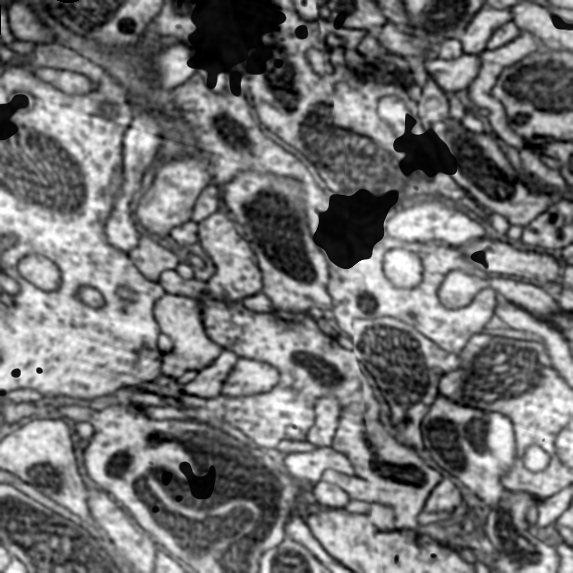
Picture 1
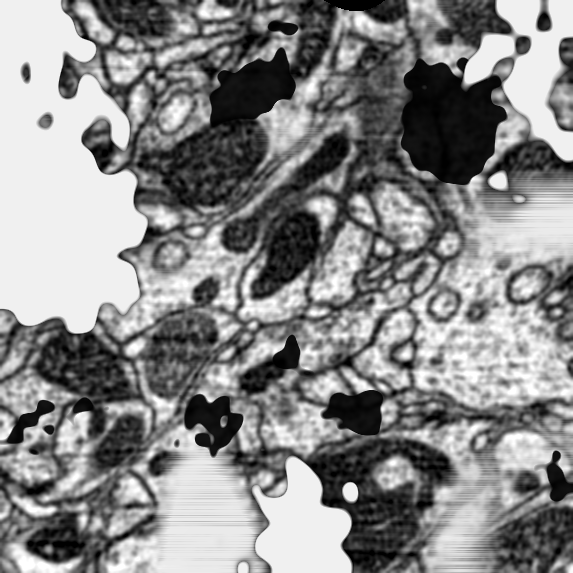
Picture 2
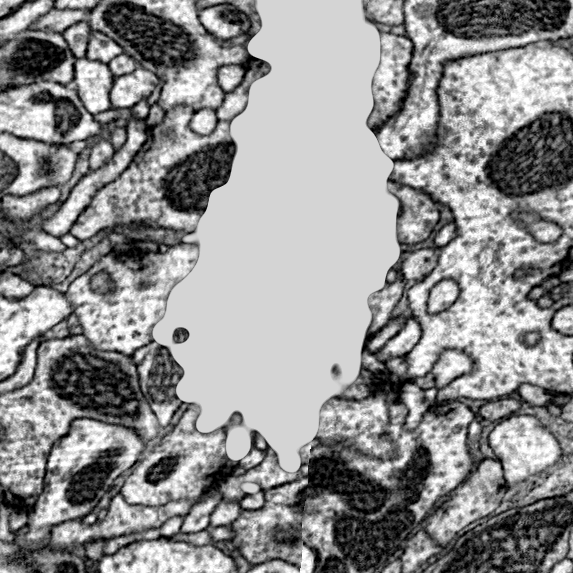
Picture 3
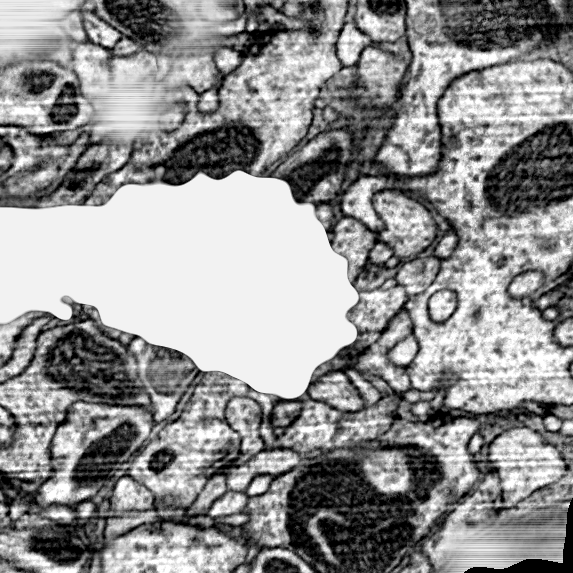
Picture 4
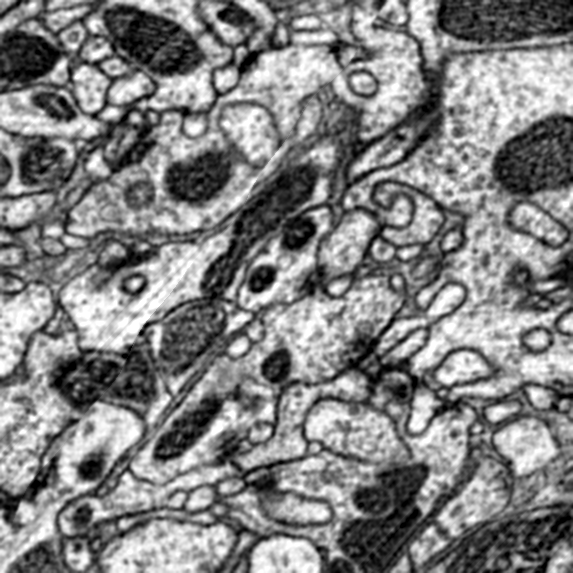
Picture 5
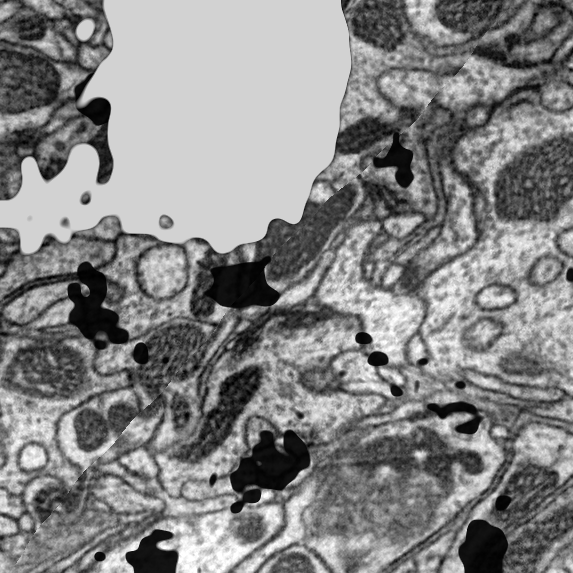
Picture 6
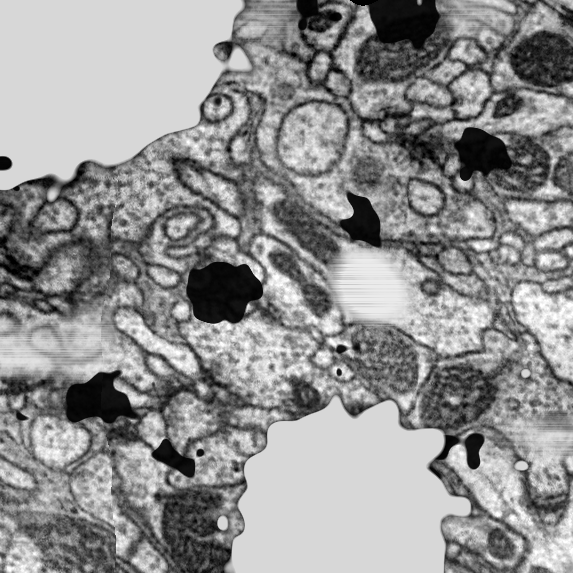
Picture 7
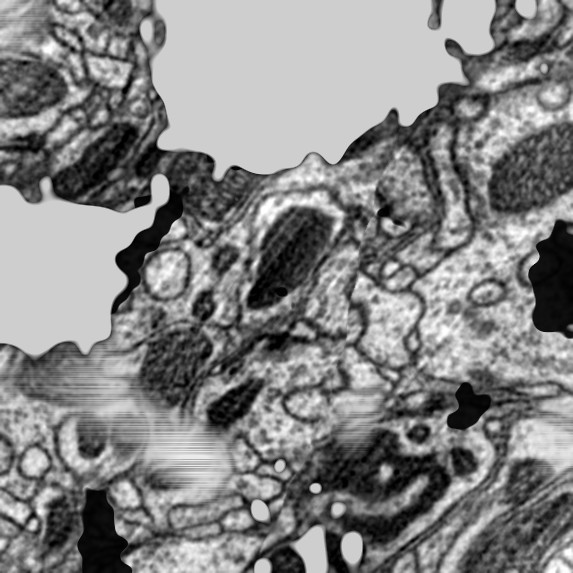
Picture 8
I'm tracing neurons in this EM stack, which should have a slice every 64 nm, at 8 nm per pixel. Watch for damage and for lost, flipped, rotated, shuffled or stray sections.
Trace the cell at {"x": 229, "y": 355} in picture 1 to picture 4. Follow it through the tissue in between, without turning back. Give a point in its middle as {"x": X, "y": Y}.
{"x": 371, "y": 396}

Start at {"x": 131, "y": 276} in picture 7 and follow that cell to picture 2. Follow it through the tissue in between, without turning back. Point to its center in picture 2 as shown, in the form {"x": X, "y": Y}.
{"x": 448, "y": 246}

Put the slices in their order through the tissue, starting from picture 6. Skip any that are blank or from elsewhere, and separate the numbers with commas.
6, 8, 1, 2, 4, 3, 5, 7

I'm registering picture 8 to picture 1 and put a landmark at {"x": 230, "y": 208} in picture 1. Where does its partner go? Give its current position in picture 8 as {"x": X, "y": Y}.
{"x": 334, "y": 234}

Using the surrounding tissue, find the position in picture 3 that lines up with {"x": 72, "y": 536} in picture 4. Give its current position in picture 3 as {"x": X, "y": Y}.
{"x": 71, "y": 549}

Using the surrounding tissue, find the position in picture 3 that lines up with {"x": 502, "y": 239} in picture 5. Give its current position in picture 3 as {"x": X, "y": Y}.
{"x": 495, "y": 237}

